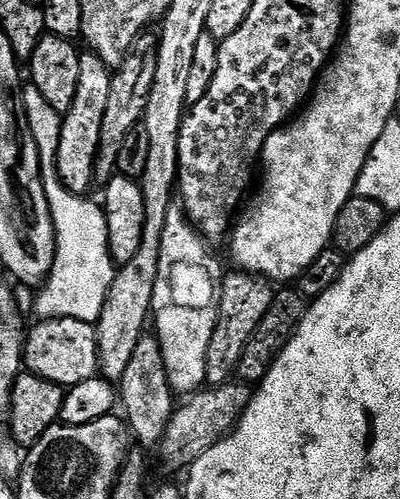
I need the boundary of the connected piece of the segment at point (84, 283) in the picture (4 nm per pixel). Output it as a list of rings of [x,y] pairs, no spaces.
[[[54,166],[47,169],[44,189],[56,227],[56,257],[46,283],[37,291],[41,291],[36,296],[37,317],[46,320],[78,318],[87,324],[95,324],[118,271],[110,254],[103,207],[97,201],[95,204],[92,198],[68,192]]]

